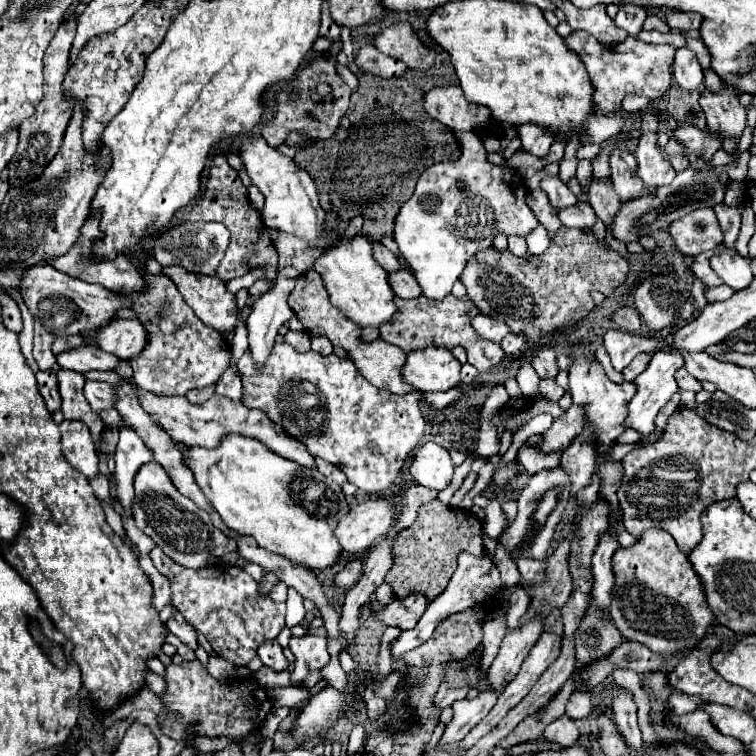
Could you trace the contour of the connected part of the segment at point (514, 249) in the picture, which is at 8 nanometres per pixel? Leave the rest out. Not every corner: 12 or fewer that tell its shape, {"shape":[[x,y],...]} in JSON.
{"shape":[[509,238],[509,250],[517,258],[529,258],[525,240]]}

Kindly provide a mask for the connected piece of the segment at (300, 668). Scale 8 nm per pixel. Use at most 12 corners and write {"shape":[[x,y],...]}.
{"shape":[[307,634],[291,638],[295,670],[301,682],[329,662],[327,638]]}

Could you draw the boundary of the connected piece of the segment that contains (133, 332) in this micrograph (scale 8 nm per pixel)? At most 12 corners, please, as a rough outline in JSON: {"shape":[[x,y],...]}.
{"shape":[[117,318],[99,330],[99,348],[123,360],[145,350],[143,322]]}

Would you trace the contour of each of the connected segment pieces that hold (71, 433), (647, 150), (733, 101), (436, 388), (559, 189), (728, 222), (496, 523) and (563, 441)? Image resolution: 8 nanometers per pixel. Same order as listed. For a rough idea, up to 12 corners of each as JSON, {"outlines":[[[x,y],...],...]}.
{"outlines":[[[79,420],[61,426],[67,462],[89,480],[97,478],[97,452]],[[643,112],[635,150],[637,176],[647,188],[677,176],[657,144],[659,114]],[[725,86],[705,90],[699,100],[707,130],[739,140],[747,114],[739,96]],[[445,348],[413,350],[401,370],[421,392],[455,388],[461,362]],[[559,176],[541,180],[555,212],[577,204],[577,196],[559,180]],[[715,204],[719,226],[725,234],[723,242],[735,248],[741,210]],[[495,498],[485,508],[485,530],[497,540],[507,518]],[[571,406],[541,434],[543,454],[563,452],[581,434],[581,410]]]}

